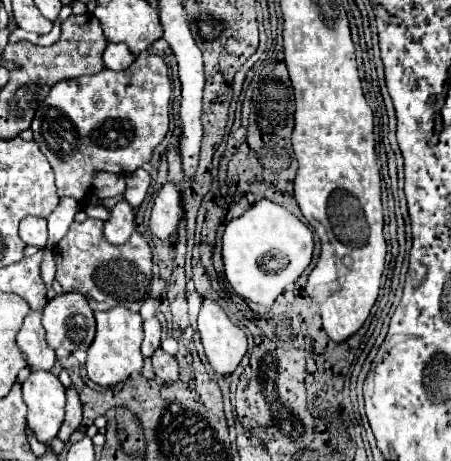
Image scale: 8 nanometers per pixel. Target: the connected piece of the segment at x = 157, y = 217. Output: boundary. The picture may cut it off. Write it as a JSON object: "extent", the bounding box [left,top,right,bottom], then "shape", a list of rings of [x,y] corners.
{"extent":[150,182,180,240],"shape":[[[166,182],[156,200],[150,214],[150,230],[160,240],[168,240],[170,234],[176,230],[180,220],[180,190],[174,182]]]}

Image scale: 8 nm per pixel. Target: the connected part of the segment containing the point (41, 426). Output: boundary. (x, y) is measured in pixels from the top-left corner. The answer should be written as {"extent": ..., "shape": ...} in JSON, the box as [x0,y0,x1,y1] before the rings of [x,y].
{"extent":[22,372,66,442],"shape":[[[32,372],[22,384],[28,404],[28,428],[40,442],[50,442],[64,422],[66,390],[50,372]]]}

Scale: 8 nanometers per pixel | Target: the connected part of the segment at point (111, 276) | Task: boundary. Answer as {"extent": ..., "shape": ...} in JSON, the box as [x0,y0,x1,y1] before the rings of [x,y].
{"extent":[54,218,152,312],"shape":[[[86,218],[84,222],[72,222],[68,234],[54,246],[54,258],[56,258],[56,280],[62,286],[64,292],[82,292],[88,302],[90,308],[96,310],[108,310],[114,306],[124,306],[130,308],[132,312],[138,312],[140,306],[144,304],[144,300],[148,298],[150,292],[150,282],[152,282],[152,252],[150,246],[146,242],[146,238],[140,232],[132,232],[132,236],[128,238],[128,242],[116,246],[110,244],[104,238],[104,222],[96,220],[96,218]]]}

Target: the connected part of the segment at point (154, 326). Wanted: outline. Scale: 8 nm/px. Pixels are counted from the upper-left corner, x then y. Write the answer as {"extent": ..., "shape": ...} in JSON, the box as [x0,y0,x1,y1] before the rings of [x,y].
{"extent":[142,318,160,358],"shape":[[[158,318],[144,320],[144,342],[142,342],[142,354],[146,358],[152,358],[154,350],[160,346],[160,322]]]}

